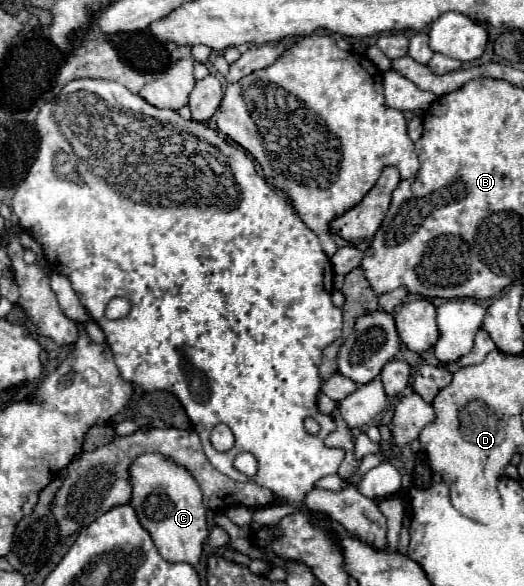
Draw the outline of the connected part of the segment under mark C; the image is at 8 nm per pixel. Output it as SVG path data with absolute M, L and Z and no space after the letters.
M153 453L137 457L137 461L133 461L129 467L129 473L133 483L131 505L137 509L141 525L149 529L161 557L165 557L169 563L199 563L209 531L201 491L191 473L187 469L181 469L181 465L173 465L173 461L165 461L165 457L157 457Z

